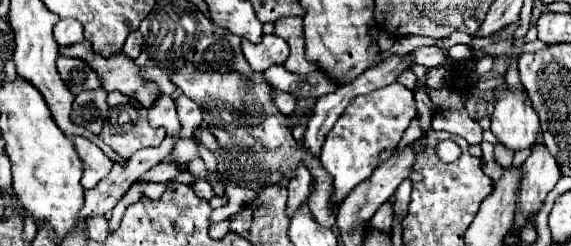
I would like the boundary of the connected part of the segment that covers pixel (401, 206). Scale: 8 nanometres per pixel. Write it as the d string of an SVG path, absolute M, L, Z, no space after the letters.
M406 178L400 186L398 186L398 190L396 190L396 200L394 200L394 216L398 218L398 220L402 220L404 216L406 216L406 212L408 212L408 204L410 204L410 190L412 190L412 180L410 178Z

